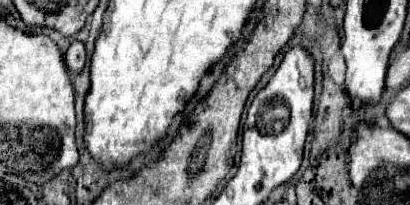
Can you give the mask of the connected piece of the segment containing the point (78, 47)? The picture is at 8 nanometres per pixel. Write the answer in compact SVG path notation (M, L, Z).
M71 42L67 56L65 56L65 64L67 64L69 72L73 72L73 74L83 72L83 66L85 66L85 46L83 46L83 42Z

